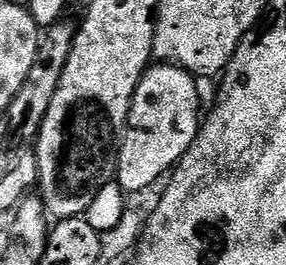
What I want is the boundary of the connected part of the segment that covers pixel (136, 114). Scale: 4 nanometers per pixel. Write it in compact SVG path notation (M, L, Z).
M154 64L147 69L143 74L140 84L136 88L136 92L132 96L132 104L128 112L128 124L126 125L126 134L122 137L122 147L118 153L118 173L116 175L117 185L121 186L123 191L129 192L136 189L142 189L153 184L160 176L165 173L171 173L174 167L177 166L179 160L188 152L188 148L196 140L198 135L198 127L200 125L200 114L198 118L198 85L199 79L191 74L189 70L185 70L182 66L175 66L173 64Z

